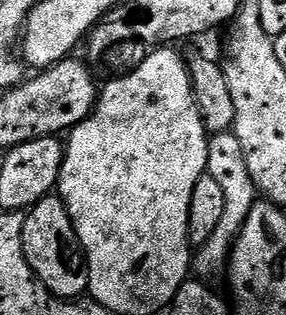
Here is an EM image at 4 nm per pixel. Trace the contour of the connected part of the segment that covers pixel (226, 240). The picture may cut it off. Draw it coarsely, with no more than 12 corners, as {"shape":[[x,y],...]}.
{"shape":[[233,131],[209,138],[206,172],[224,190],[224,216],[197,246],[193,272],[227,272],[260,197]]}

